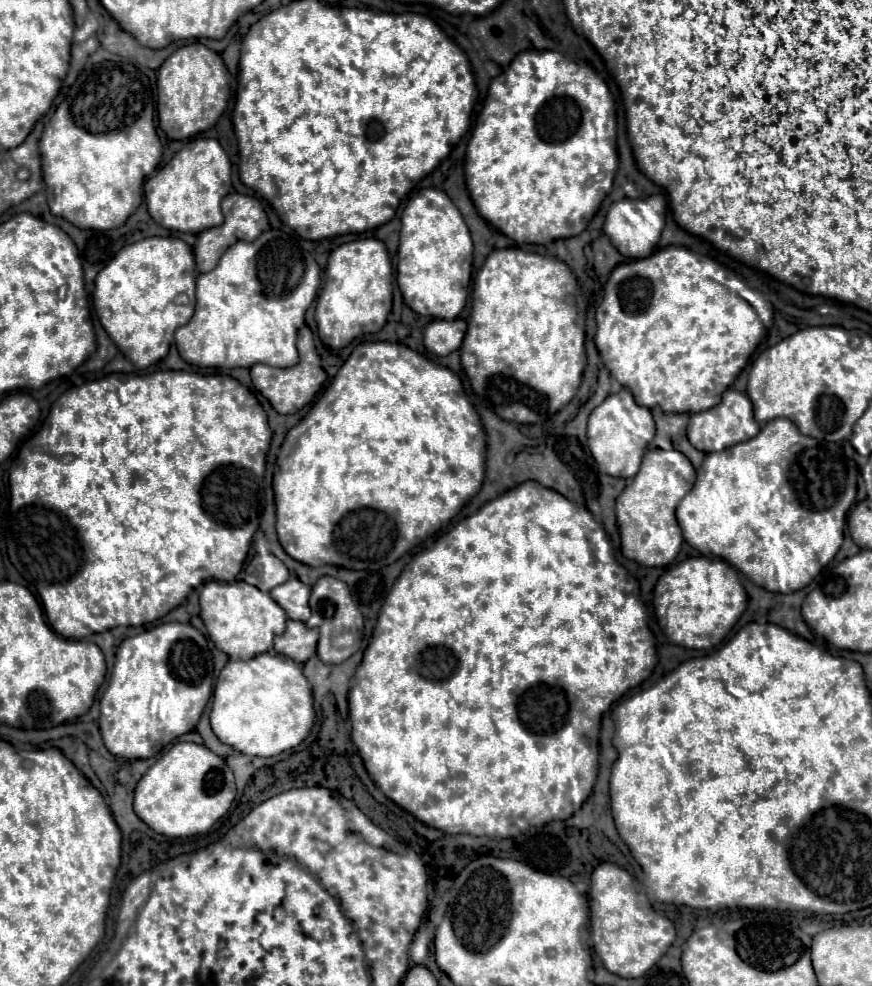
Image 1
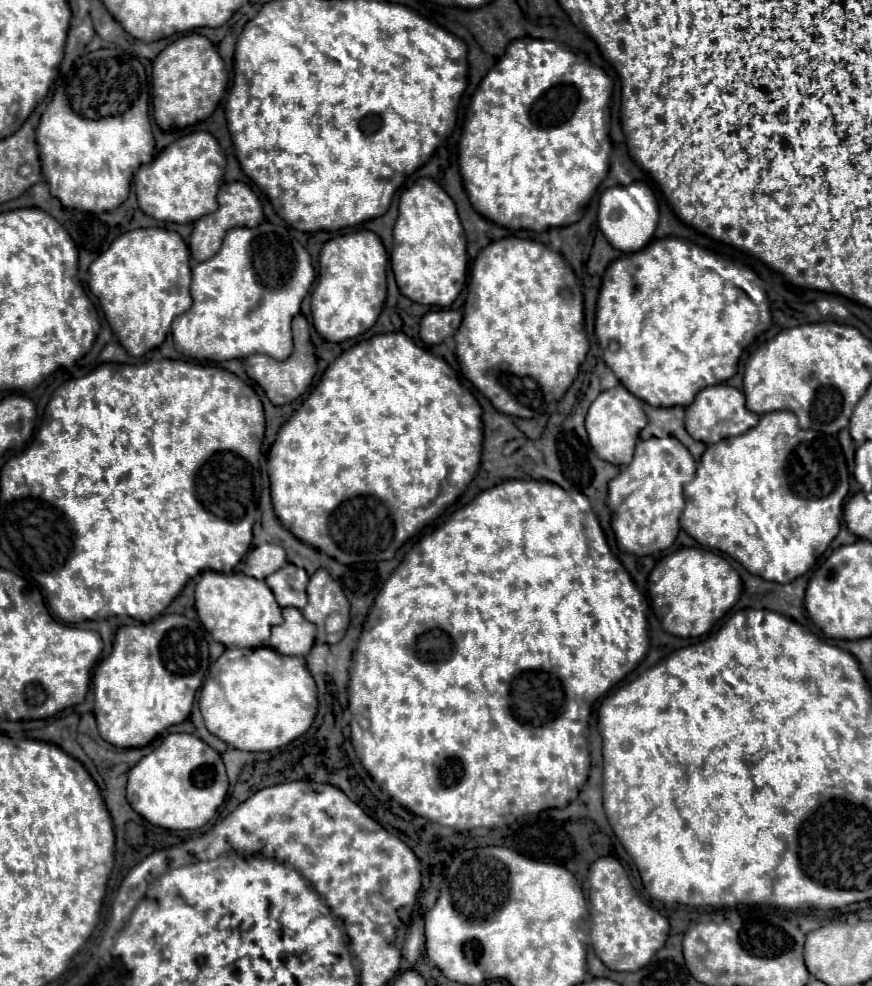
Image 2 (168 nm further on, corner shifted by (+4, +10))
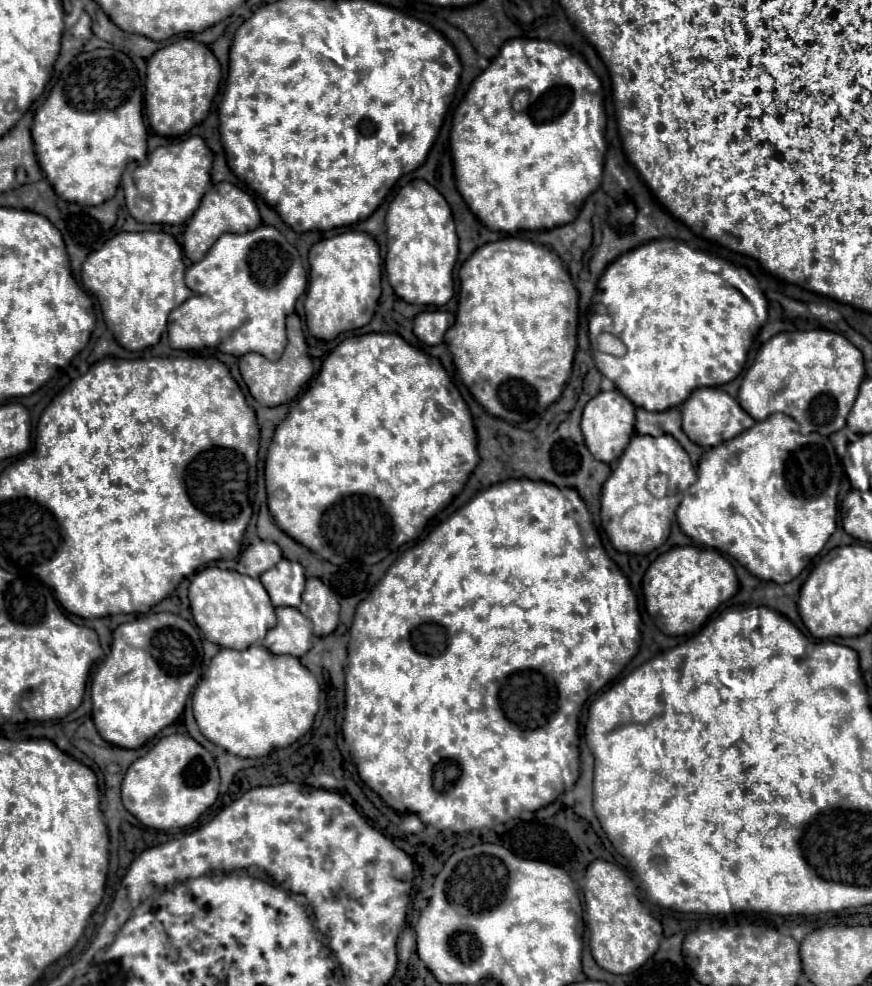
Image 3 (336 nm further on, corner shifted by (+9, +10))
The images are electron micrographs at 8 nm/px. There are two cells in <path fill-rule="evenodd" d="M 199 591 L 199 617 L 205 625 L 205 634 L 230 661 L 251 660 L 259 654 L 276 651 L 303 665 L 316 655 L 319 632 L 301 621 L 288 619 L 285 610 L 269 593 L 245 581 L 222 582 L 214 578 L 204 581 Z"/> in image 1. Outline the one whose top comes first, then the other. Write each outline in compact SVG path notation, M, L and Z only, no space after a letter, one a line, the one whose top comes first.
M214 578L204 581L199 591L199 617L205 625L205 634L230 661L251 660L274 651L275 636L283 634L288 616L269 593L245 581L222 582Z
M288 619L283 634L275 636L274 651L303 665L316 655L317 640L319 632L311 630L301 621Z

